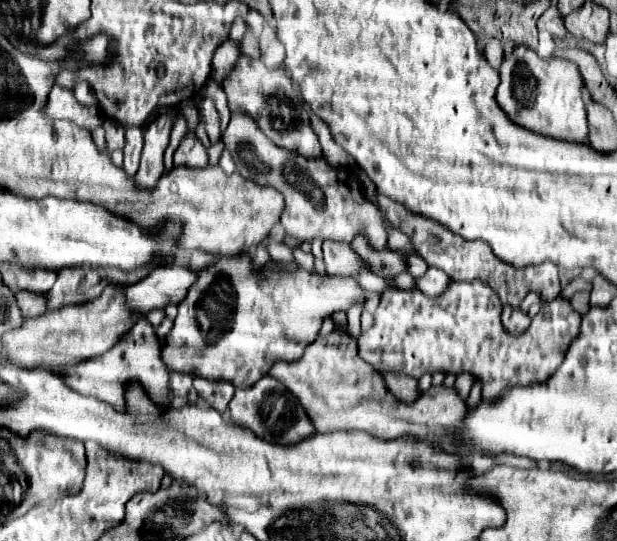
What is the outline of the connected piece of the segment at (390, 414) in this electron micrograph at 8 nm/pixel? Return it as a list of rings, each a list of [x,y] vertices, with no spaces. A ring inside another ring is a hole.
[[[314,341],[298,363],[276,361],[268,375],[278,379],[290,393],[294,393],[294,397],[298,397],[318,433],[342,429],[366,431],[384,441],[408,435],[416,439],[430,439],[434,443],[450,443],[456,439],[458,429],[462,429],[462,419],[466,415],[466,405],[458,393],[442,385],[432,387],[414,403],[396,399],[386,389],[378,371],[358,357],[356,345],[326,345],[322,341]]]

